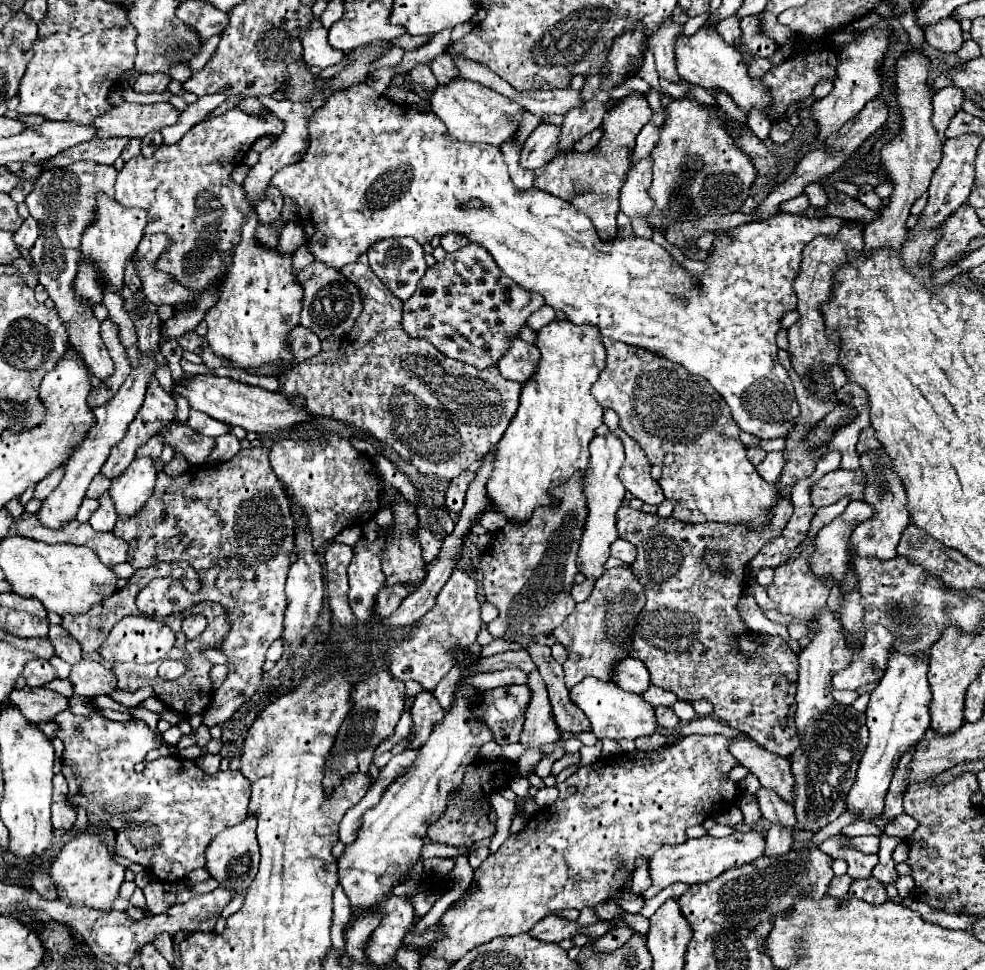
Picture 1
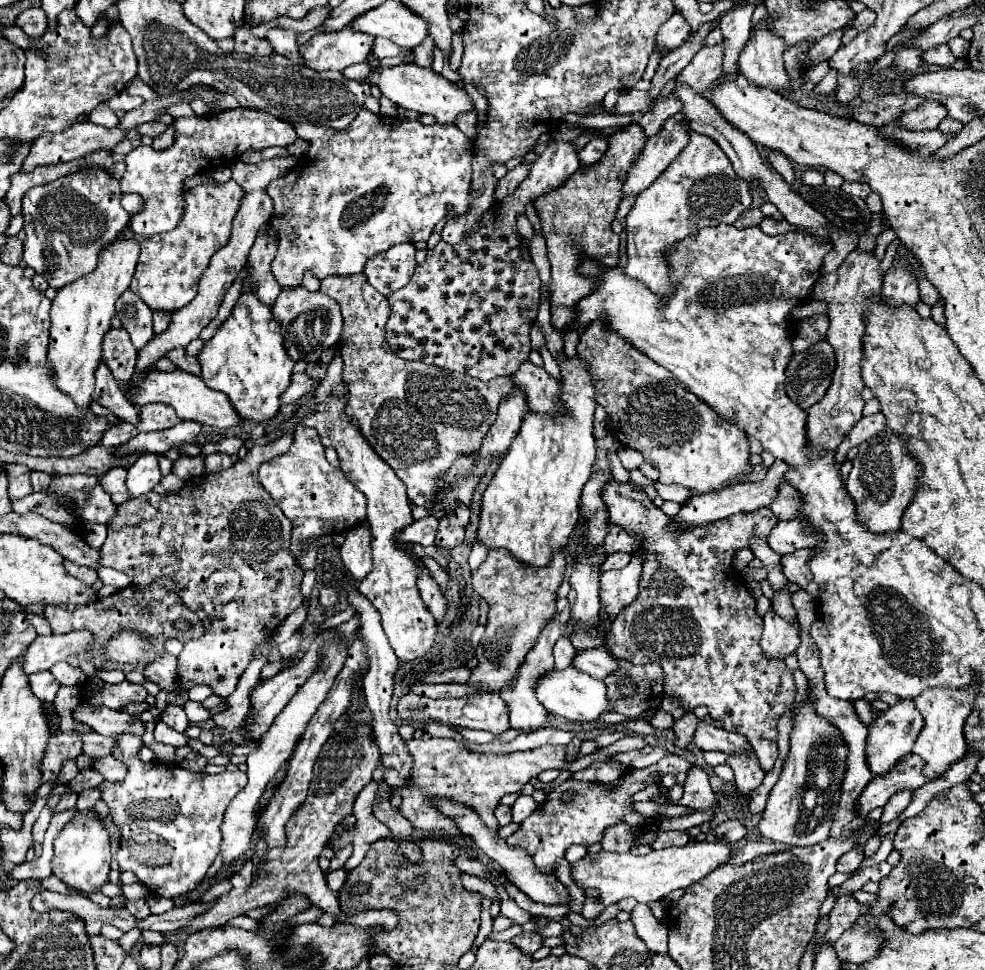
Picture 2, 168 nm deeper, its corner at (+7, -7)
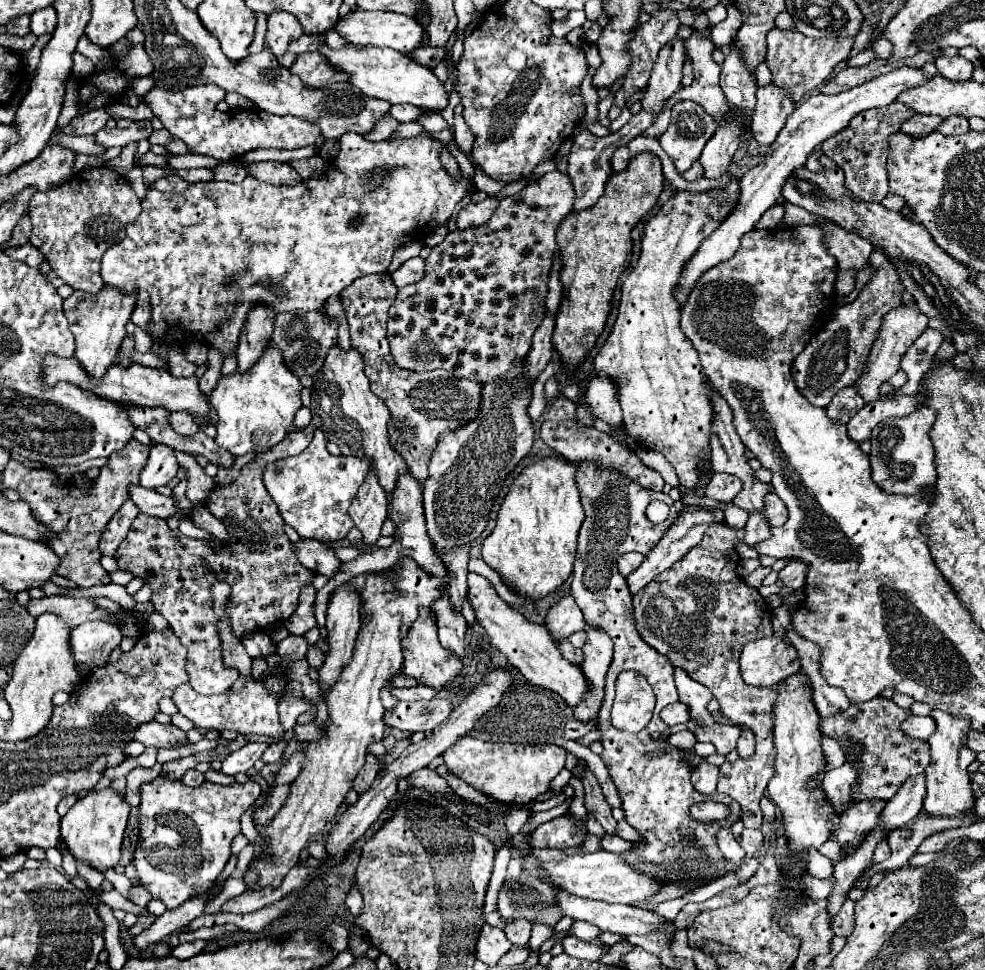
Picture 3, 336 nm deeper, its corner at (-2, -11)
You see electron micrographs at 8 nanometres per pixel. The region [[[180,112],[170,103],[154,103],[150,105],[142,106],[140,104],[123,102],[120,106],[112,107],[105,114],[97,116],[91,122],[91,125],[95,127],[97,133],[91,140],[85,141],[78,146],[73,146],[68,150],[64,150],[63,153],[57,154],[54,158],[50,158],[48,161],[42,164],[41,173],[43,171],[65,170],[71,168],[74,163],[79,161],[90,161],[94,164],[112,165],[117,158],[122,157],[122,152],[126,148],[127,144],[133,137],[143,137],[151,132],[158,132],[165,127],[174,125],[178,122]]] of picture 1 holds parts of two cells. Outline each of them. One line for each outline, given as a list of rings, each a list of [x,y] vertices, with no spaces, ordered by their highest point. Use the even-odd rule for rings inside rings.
[[[124,101],[120,106],[97,116],[91,125],[97,131],[95,137],[101,140],[120,137],[143,139],[151,132],[174,125],[179,115],[180,112],[170,103],[142,106]]]
[[[93,137],[78,146],[73,146],[63,153],[57,154],[54,158],[42,164],[43,171],[65,170],[71,168],[74,163],[79,161],[90,161],[94,164],[112,165],[117,158],[122,157],[122,152],[129,144],[130,139],[125,137],[98,139]]]

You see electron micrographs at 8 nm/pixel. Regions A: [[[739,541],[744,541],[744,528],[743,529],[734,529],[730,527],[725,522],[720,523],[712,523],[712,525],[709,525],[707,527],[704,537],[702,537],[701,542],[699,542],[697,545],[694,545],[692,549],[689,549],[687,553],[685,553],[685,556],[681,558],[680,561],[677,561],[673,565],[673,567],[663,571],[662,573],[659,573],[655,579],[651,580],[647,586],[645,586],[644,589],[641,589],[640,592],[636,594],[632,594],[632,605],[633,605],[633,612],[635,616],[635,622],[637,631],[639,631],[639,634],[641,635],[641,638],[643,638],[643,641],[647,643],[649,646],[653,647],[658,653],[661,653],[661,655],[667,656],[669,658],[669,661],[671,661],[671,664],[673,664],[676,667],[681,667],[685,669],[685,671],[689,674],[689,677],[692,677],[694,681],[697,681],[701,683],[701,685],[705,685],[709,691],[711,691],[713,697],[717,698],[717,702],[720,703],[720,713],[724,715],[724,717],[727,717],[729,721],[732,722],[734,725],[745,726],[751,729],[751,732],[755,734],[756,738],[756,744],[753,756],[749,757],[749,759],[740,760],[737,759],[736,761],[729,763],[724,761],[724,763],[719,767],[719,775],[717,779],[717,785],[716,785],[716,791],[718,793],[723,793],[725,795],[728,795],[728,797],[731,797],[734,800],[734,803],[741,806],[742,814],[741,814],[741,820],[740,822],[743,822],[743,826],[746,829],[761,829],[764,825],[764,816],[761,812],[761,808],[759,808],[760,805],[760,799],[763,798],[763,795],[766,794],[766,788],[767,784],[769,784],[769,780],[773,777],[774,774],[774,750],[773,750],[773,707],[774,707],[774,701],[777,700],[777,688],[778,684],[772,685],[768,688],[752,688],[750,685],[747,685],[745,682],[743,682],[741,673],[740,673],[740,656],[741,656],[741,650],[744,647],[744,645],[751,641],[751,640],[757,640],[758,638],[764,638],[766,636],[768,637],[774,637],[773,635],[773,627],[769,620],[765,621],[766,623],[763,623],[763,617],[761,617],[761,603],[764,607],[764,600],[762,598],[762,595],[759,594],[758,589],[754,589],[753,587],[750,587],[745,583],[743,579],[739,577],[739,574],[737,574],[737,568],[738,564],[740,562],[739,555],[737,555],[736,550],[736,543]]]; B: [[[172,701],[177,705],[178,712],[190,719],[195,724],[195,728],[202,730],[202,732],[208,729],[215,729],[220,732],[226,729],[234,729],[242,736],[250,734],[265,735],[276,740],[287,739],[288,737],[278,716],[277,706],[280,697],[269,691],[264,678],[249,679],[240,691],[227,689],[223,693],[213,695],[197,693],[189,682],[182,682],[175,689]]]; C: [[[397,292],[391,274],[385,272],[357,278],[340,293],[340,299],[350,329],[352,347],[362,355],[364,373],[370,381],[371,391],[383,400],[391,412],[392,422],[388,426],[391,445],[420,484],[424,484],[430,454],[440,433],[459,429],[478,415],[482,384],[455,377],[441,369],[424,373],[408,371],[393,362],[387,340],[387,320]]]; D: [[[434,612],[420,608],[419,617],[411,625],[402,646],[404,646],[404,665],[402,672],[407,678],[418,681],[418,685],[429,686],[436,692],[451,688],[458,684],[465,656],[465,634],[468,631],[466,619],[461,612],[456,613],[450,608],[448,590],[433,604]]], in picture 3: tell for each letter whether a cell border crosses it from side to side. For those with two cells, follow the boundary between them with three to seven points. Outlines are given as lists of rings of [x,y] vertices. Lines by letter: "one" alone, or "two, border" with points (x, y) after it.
A: one
B: one
C: one
D: two, border (433, 613), (438, 640), (450, 652), (461, 658)

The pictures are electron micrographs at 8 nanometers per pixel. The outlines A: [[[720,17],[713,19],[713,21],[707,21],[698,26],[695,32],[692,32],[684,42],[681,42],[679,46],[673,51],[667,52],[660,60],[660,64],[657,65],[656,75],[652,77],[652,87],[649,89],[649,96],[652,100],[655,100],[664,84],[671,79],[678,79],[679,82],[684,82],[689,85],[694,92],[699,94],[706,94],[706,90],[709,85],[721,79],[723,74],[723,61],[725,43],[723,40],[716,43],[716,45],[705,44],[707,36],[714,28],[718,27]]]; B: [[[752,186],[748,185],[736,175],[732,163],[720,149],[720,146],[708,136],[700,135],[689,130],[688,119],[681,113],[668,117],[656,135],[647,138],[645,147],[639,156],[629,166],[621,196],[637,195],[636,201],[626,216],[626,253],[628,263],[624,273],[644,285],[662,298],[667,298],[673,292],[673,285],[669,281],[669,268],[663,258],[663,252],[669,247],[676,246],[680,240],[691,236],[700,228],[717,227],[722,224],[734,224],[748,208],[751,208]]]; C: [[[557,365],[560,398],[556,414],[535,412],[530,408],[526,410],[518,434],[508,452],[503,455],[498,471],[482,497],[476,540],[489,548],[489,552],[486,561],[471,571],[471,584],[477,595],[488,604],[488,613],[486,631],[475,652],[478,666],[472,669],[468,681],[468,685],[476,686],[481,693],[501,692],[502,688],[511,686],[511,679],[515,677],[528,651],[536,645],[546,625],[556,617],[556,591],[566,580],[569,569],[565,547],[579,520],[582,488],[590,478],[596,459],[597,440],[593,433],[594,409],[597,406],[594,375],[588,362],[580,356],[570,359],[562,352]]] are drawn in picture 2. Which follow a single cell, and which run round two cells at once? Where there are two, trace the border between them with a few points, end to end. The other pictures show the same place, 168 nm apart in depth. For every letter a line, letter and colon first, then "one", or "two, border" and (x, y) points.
A: two, border (705, 44), (681, 69), (676, 76), (677, 78)
B: two, border (689, 130), (688, 141), (679, 153), (637, 195)
C: two, border (564, 548), (557, 549), (546, 564), (538, 567), (519, 560), (503, 547), (489, 549)

